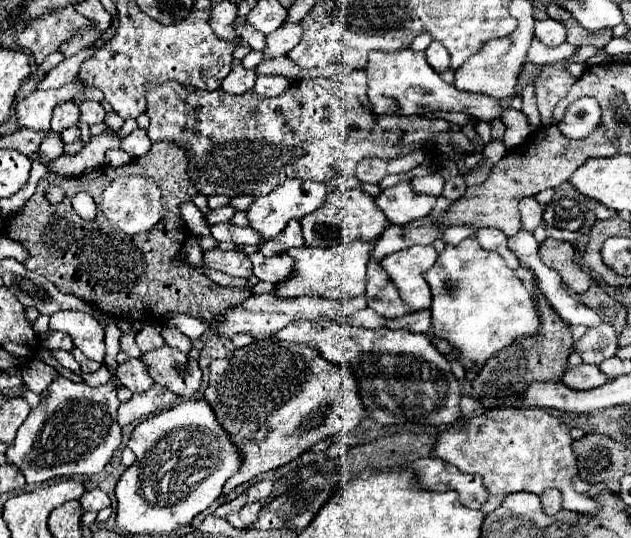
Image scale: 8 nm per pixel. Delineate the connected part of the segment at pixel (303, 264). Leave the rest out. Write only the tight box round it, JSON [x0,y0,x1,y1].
[277,241,373,301]

